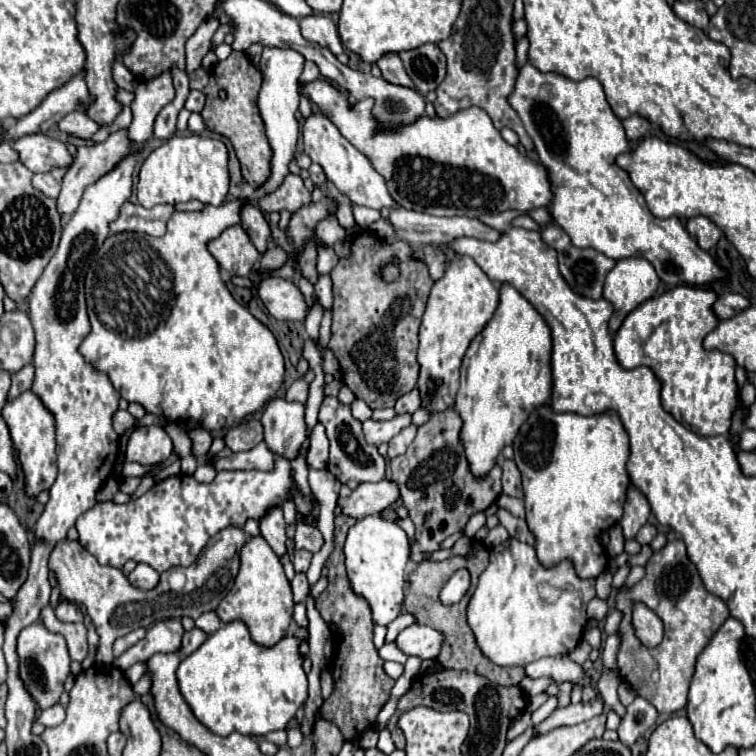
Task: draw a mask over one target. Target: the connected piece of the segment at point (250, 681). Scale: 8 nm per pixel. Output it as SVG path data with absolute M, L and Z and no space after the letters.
M242 621L226 623L216 633L212 633L192 655L182 659L176 673L180 693L184 695L196 719L216 735L230 735L234 731L242 735L266 735L276 729L286 729L288 721L296 715L296 711L302 705L306 705L308 699L308 679L302 669L304 657L300 653L300 645L306 641L308 629L296 627L292 635L288 633L276 645L264 647L252 641L248 627Z

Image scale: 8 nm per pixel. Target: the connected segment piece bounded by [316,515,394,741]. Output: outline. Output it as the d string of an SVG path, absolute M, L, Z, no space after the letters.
M340 515L340 521L334 529L334 549L326 561L328 567L328 587L326 591L316 599L316 609L320 611L322 619L326 623L334 623L336 631L340 633L338 647L334 651L332 659L332 677L334 677L334 691L332 695L322 703L320 717L326 721L332 721L342 731L344 739L358 741L366 729L370 729L376 723L376 717L382 709L382 705L388 701L390 691L394 687L394 679L390 679L384 671L384 661L380 659L374 643L372 643L372 609L368 601L362 595L356 595L352 591L350 579L346 575L344 565L344 541L349 528L356 523L356 519Z

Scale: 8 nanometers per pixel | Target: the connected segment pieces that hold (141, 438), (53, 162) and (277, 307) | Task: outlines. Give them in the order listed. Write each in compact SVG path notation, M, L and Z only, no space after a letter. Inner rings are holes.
M150 425L140 427L130 435L126 447L126 461L136 461L142 465L162 463L172 455L172 439L164 427Z
M44 133L24 135L12 141L12 149L18 153L20 163L24 163L32 173L46 173L54 167L68 167L72 163L66 145Z
M262 277L256 285L256 291L272 317L286 321L306 319L306 303L300 289L292 281L282 277Z

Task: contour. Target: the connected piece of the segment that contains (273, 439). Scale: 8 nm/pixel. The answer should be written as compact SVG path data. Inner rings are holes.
M270 399L262 411L264 441L276 455L292 459L306 439L304 405L284 399Z

